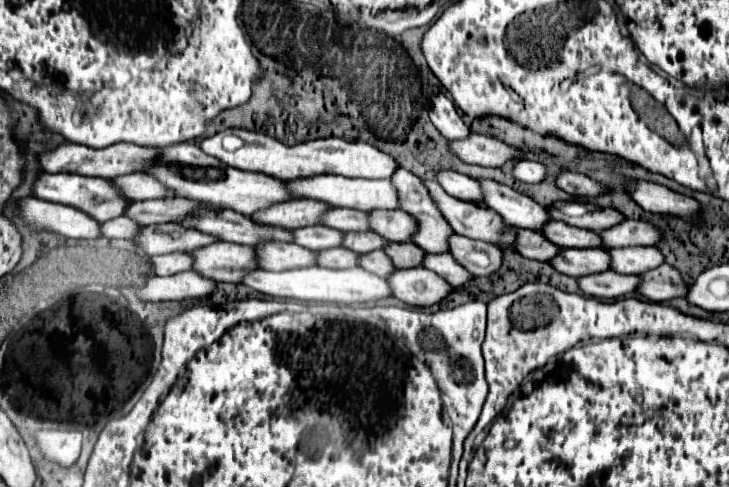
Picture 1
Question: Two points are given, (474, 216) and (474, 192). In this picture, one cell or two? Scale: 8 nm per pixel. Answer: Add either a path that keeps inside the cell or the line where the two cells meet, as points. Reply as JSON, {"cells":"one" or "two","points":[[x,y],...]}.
{"cells":"two","points":[[435,180],[444,188],[444,191],[447,191],[450,195],[453,195],[454,197],[456,197],[456,199],[461,199],[467,202],[475,202]]}

